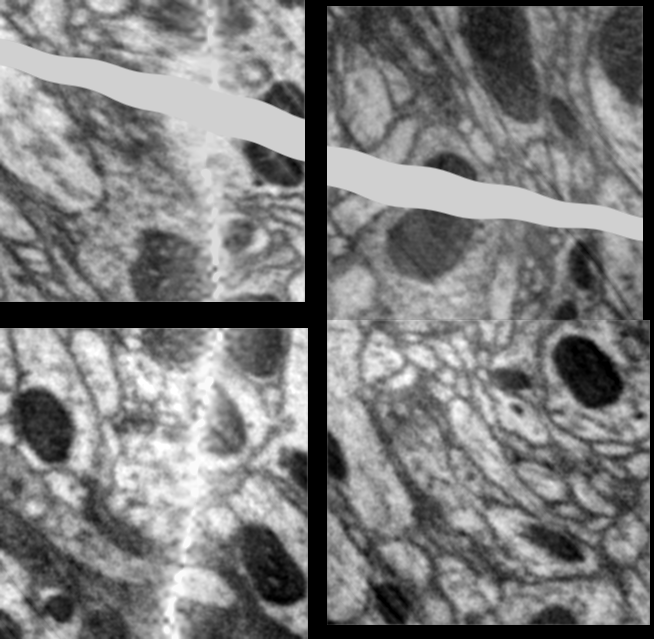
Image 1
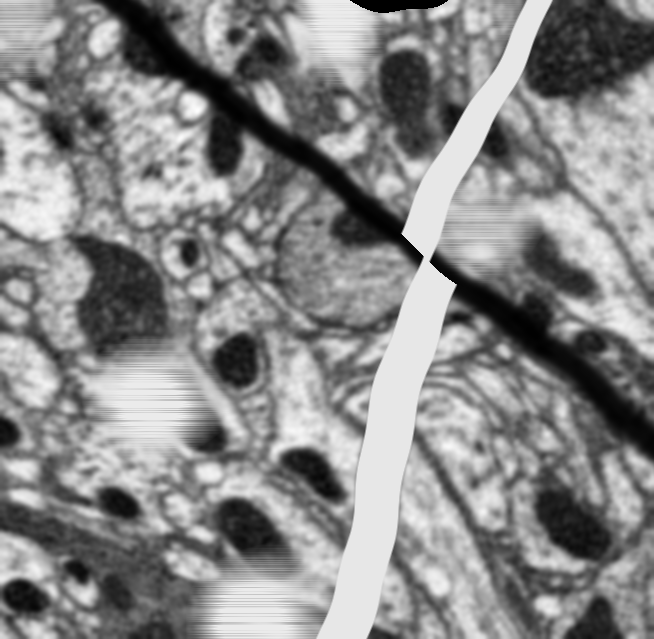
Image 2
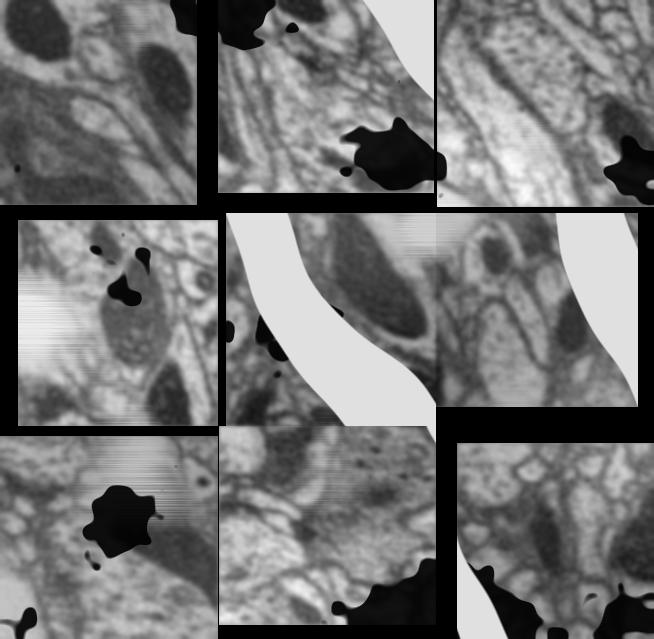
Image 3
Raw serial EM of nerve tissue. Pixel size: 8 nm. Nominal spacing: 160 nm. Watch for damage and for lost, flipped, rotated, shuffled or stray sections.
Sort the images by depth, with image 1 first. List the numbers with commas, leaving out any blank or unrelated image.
1, 2, 3

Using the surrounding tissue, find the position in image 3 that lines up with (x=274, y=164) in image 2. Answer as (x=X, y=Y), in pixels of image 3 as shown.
(x=272, y=441)

